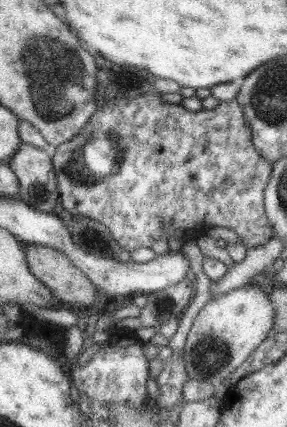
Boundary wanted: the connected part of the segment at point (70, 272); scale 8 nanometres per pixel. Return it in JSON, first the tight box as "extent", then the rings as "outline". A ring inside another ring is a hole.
{"extent":[25,244,98,310],"outline":[[[26,244],[25,261],[31,274],[35,276],[41,284],[47,286],[51,294],[64,303],[66,307],[72,310],[79,306],[89,306],[97,298],[98,288],[77,268],[73,262],[59,250],[51,246],[41,246],[41,244]]]}

